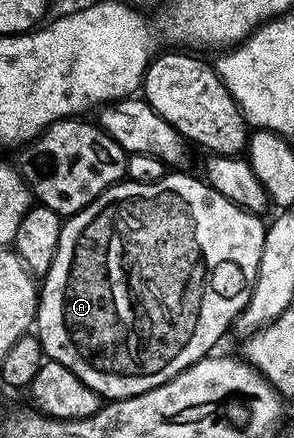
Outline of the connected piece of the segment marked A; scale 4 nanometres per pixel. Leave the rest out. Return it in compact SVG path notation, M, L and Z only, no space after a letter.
M171 171L157 183L137 183L124 179L119 184L109 187L93 203L89 203L81 211L66 218L61 231L61 239L57 243L57 255L53 255L53 267L41 279L39 289L39 309L35 313L34 328L37 330L39 342L43 344L43 352L50 360L69 367L94 393L103 399L120 397L136 397L145 391L172 381L181 371L185 371L202 357L208 356L211 349L234 326L239 312L249 303L249 295L253 291L253 283L257 275L257 267L261 263L261 247L265 243L267 225L264 218L257 213L250 213L237 203L225 199L206 180L190 177L187 171Z

